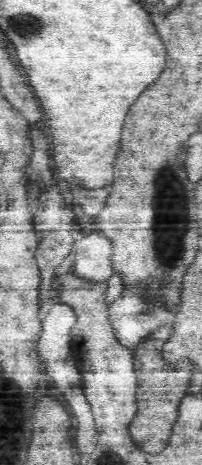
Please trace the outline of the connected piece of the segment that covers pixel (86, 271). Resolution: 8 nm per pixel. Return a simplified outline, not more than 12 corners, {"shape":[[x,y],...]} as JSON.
{"shape":[[98,231],[73,243],[71,265],[100,281],[115,272],[112,239]]}

